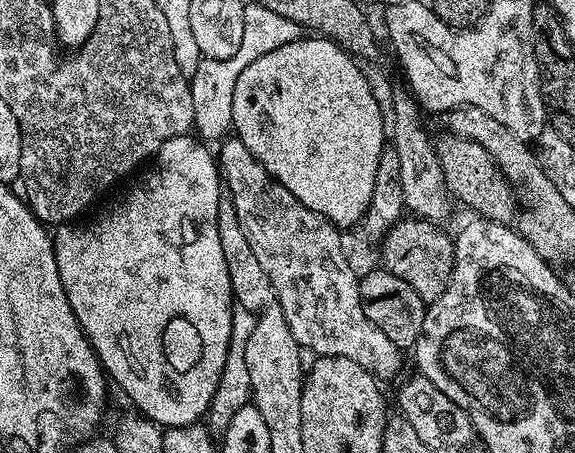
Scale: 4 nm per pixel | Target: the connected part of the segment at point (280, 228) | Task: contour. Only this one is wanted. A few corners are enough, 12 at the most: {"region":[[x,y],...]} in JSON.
{"region":[[241,140],[218,167],[290,332],[380,380],[403,351],[366,318],[336,225]]}

